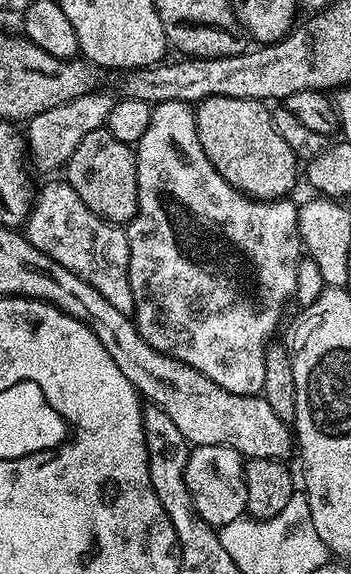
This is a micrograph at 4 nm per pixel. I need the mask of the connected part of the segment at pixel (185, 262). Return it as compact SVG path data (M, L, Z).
M167 101L166 103L158 103L153 107L153 116L151 117L151 125L147 125L147 133L143 133L141 140L136 143L135 150L137 152L137 216L127 225L127 234L129 237L129 276L131 277L131 293L135 297L135 305L133 306L132 320L137 325L137 332L143 337L143 341L147 341L147 345L151 345L151 349L155 349L159 353L163 353L172 359L178 359L180 363L185 363L191 369L195 369L199 373L203 373L203 377L207 377L211 381L215 381L215 385L219 385L219 389L227 389L227 393L232 395L261 395L263 389L263 361L265 360L265 349L269 346L273 335L277 331L277 326L281 323L281 310L285 307L285 302L293 295L293 290L297 287L297 270L301 267L301 257L303 258L303 246L299 229L297 228L297 210L298 204L292 203L292 198L283 199L251 199L248 195L244 195L239 189L235 189L227 181L223 181L221 174L215 169L215 165L211 165L211 161L207 157L207 153L203 153L203 145L199 145L199 133L197 132L197 116L194 108L184 101Z

